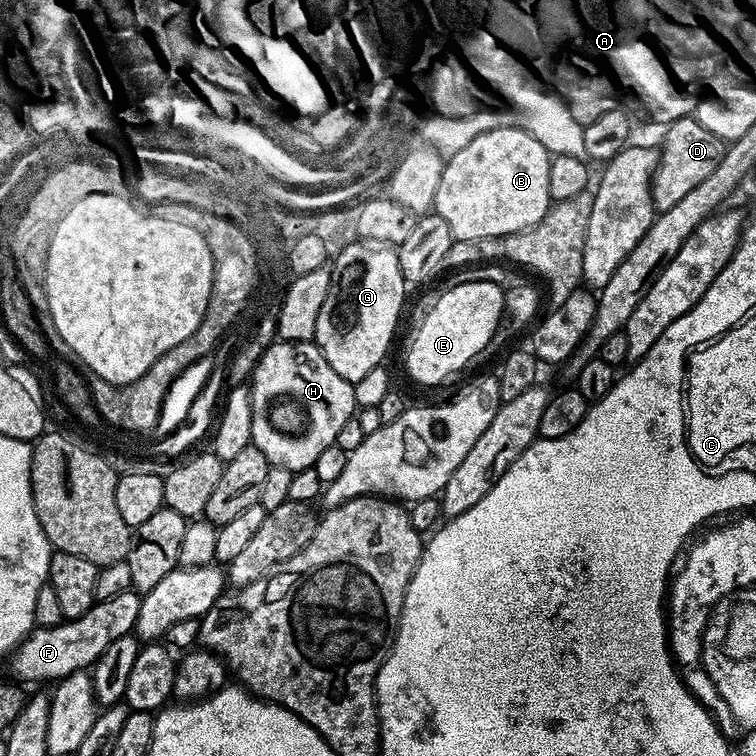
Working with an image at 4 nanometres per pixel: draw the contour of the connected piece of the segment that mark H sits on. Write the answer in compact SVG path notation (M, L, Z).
M274 342L256 363L250 377L252 393L252 443L266 454L273 468L301 472L315 465L316 460L334 447L338 432L354 416L352 385L348 384L322 358L312 342Z

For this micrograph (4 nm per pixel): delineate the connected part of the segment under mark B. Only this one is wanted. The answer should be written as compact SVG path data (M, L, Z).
M499 132L493 136L474 142L452 165L443 169L440 185L436 191L435 211L454 230L457 241L475 242L478 240L502 240L534 230L542 218L551 210L550 170L553 161L530 138L516 132Z

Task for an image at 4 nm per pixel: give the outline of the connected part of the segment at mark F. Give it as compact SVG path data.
M129 590L109 600L96 600L91 610L77 620L55 624L52 628L33 627L15 649L16 672L24 680L55 682L72 672L91 669L114 638L129 635L140 613L141 593Z

